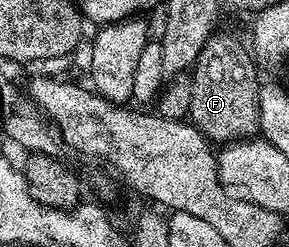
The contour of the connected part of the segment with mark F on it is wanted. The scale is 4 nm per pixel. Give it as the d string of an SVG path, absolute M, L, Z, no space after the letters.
M212 34L207 44L201 49L195 66L190 72L191 77L191 109L190 122L208 140L216 139L219 145L226 145L232 141L250 139L259 131L259 88L260 80L255 80L256 60L252 52L243 48L239 39L231 35Z

